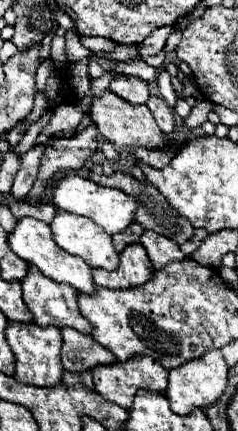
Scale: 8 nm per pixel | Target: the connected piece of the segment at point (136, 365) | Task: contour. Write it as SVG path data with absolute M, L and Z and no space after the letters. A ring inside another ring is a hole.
M131 359L131 363L117 361L115 367L99 367L99 371L93 371L93 383L103 399L129 411L139 389L165 393L169 371L159 367L155 359Z

